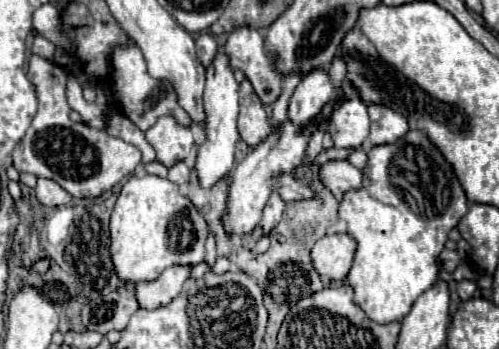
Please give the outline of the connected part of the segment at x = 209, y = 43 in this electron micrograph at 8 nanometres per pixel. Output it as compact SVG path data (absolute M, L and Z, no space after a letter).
M200 33L200 37L196 39L196 51L198 51L198 57L204 63L204 67L214 59L216 49L218 49L216 39L210 33Z

